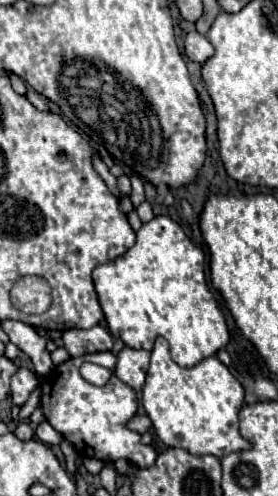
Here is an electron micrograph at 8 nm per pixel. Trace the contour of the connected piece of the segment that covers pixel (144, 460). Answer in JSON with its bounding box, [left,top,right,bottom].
[41,351,157,469]

